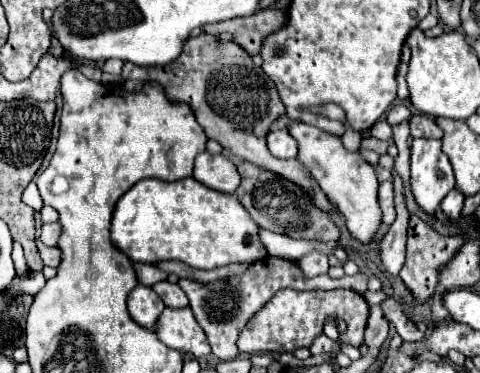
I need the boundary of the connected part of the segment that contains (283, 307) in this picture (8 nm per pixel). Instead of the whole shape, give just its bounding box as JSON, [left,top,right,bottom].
[238,289,368,353]

